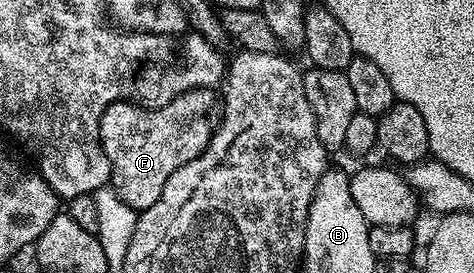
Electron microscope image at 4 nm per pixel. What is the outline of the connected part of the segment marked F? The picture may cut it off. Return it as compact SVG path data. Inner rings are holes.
M201 87L184 91L158 109L132 103L120 101L105 109L100 121L100 140L111 166L110 186L125 205L140 212L161 197L165 181L181 165L193 161L209 145L223 118L223 101L212 88Z

